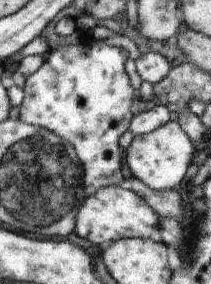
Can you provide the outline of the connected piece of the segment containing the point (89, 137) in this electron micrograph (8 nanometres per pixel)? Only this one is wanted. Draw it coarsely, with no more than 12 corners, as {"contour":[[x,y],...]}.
{"contour":[[86,35],[25,79],[19,119],[74,146],[86,193],[125,179],[128,52]]}

